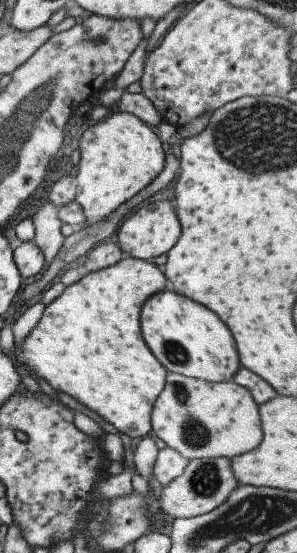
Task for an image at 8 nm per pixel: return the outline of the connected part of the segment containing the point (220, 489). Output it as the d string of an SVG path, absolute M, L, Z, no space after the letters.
M224 457L188 460L183 473L161 488L159 500L154 503L154 507L173 520L197 517L213 511L239 485L229 469L229 460Z

